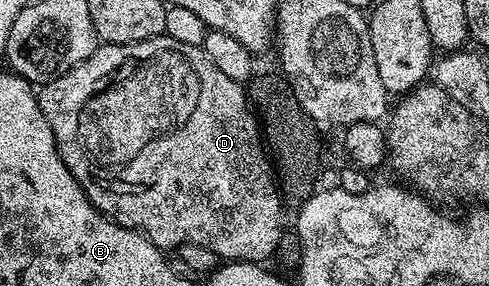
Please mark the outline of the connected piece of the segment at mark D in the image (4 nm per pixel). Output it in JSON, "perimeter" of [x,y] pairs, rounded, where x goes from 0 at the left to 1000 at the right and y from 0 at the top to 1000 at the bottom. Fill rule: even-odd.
{"perimeter":[[[337,119],[268,154],[202,150],[194,182],[180,203],[172,203],[172,217],[123,259],[123,273],[84,297],[74,332],[90,413],[98,413],[98,441],[106,441],[119,535],[135,563],[135,584],[160,629],[164,654],[176,668],[176,685],[188,706],[188,720],[196,720],[225,769],[233,769],[256,797],[288,811],[317,860],[333,874],[362,874],[374,853],[425,860],[425,874],[434,874],[462,916],[505,923],[544,916],[544,906],[566,874],[569,850],[577,839],[577,710],[581,699],[573,682],[571,647],[564,640],[564,605],[534,531],[530,490],[521,476],[519,434],[505,402],[505,311],[493,294],[474,287],[466,259],[442,245],[434,203],[425,203],[425,189],[411,164],[360,147],[360,133],[344,133]]]}

